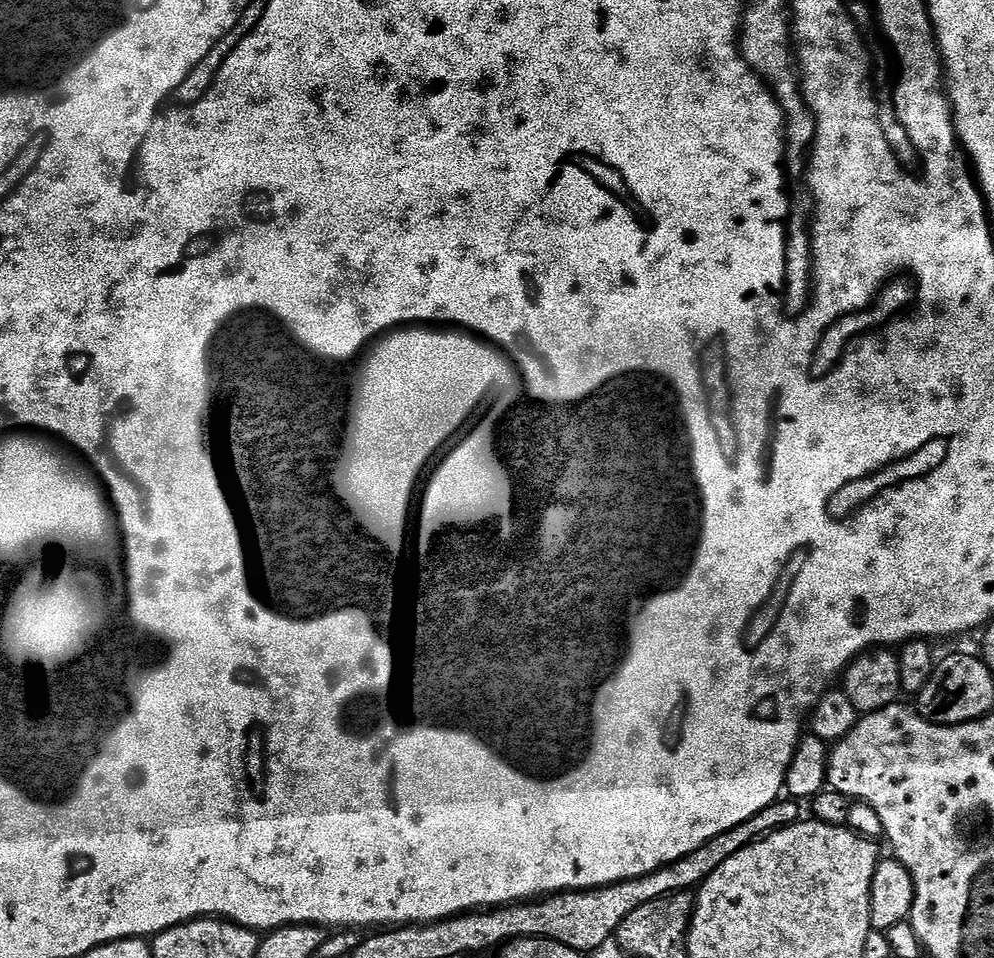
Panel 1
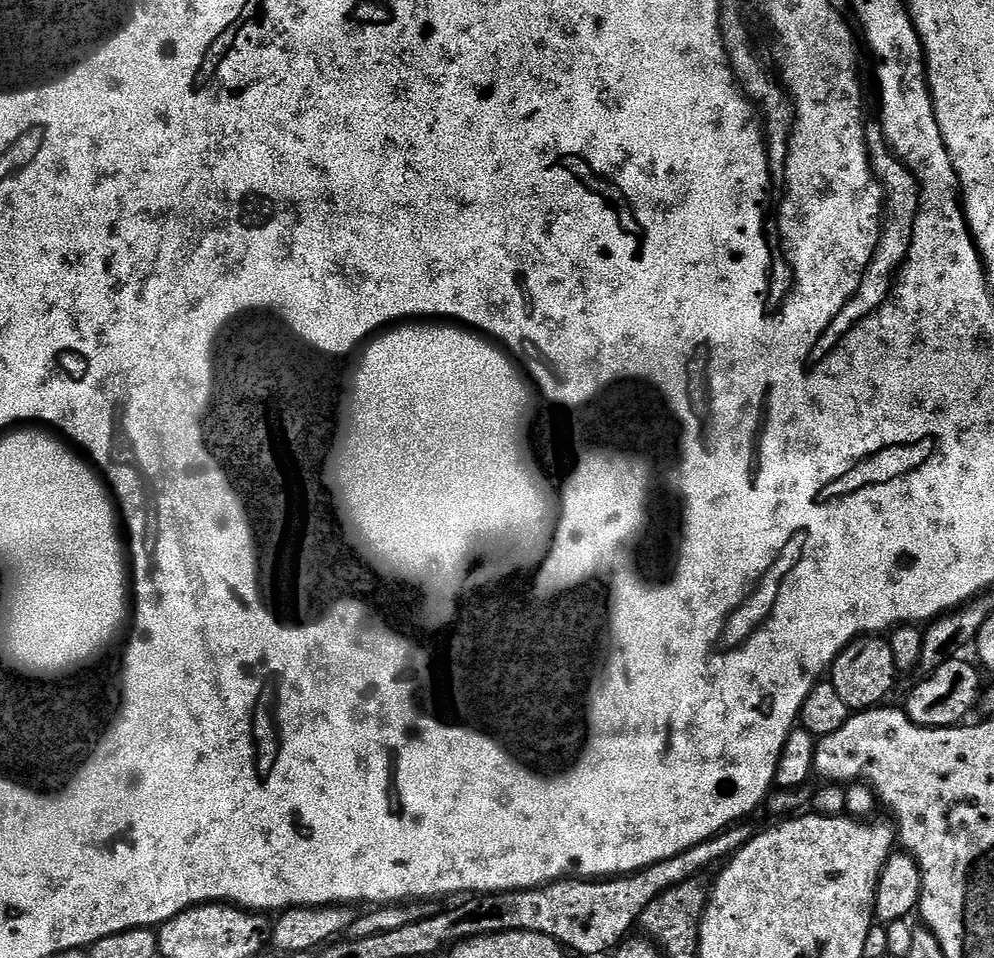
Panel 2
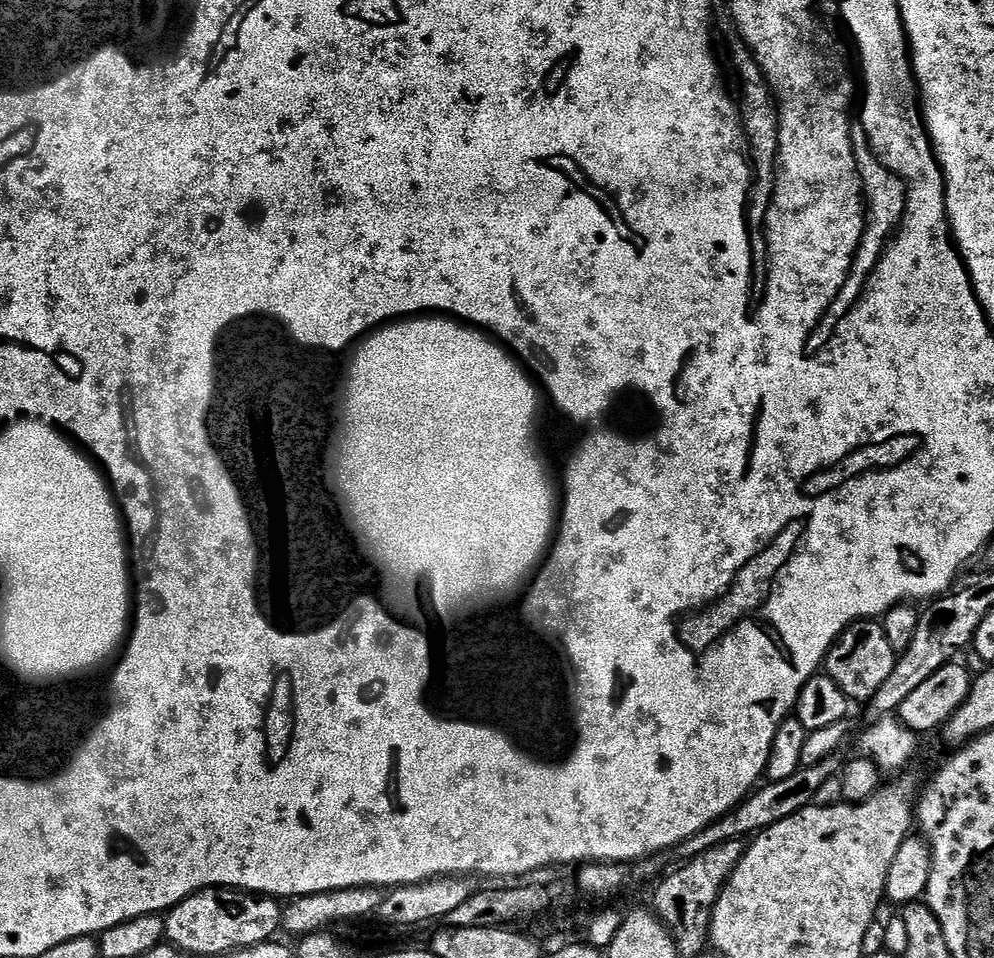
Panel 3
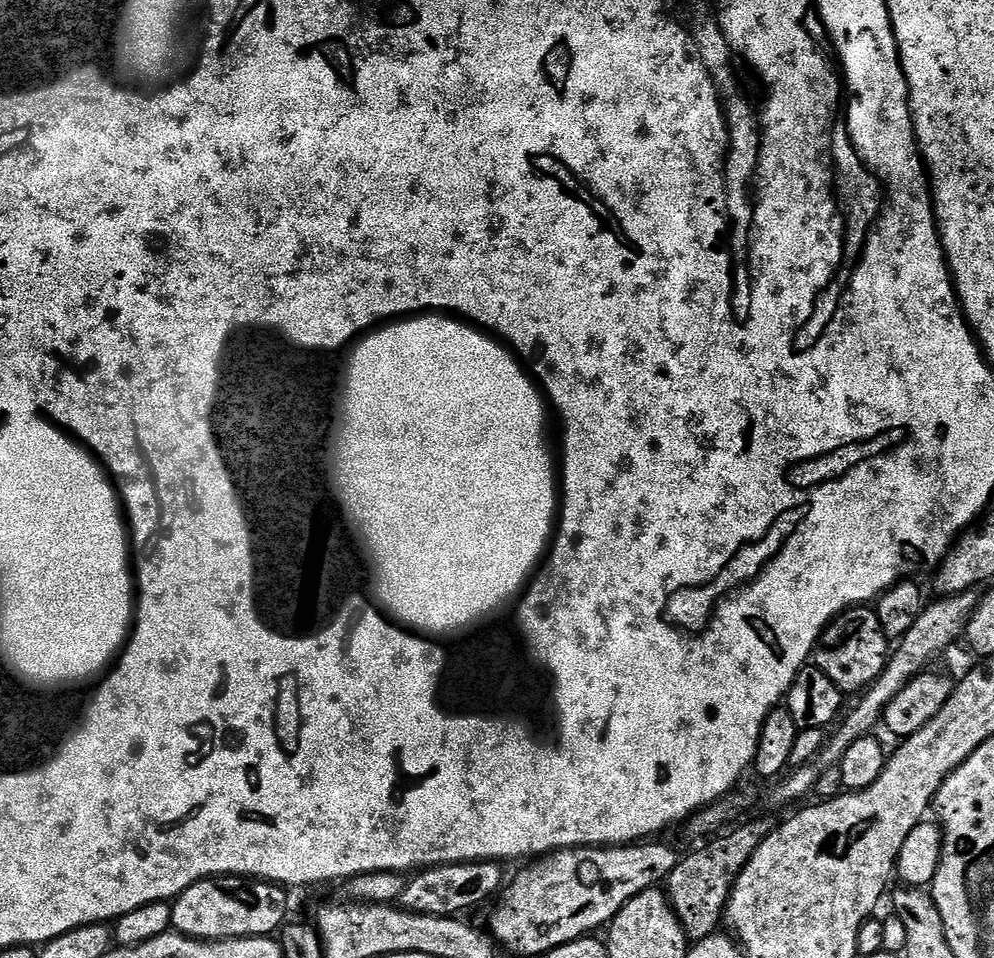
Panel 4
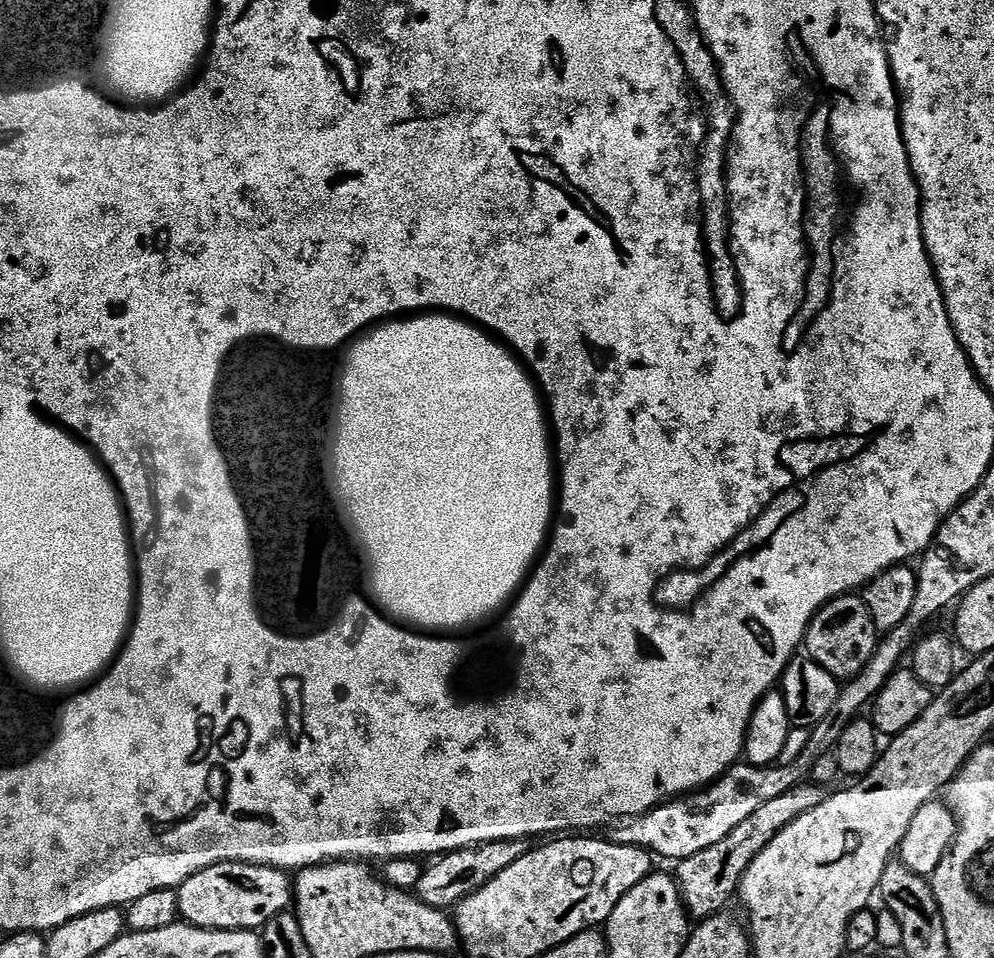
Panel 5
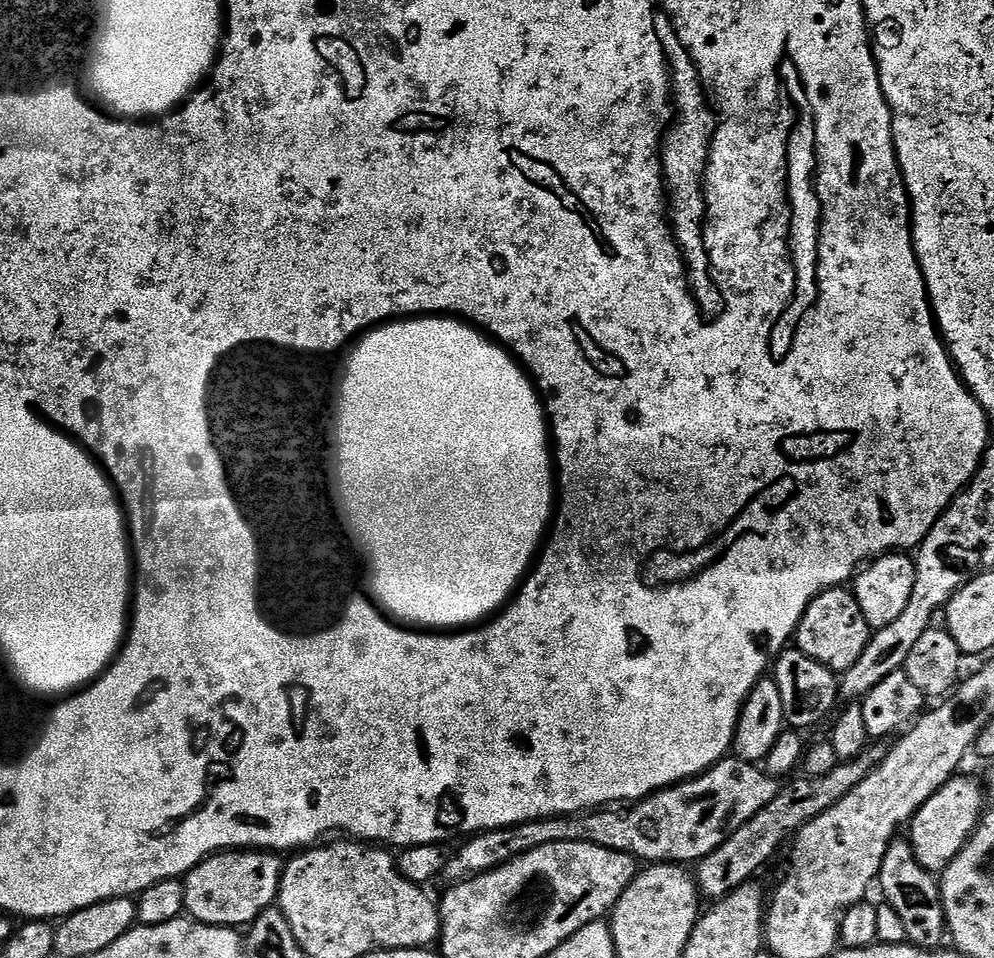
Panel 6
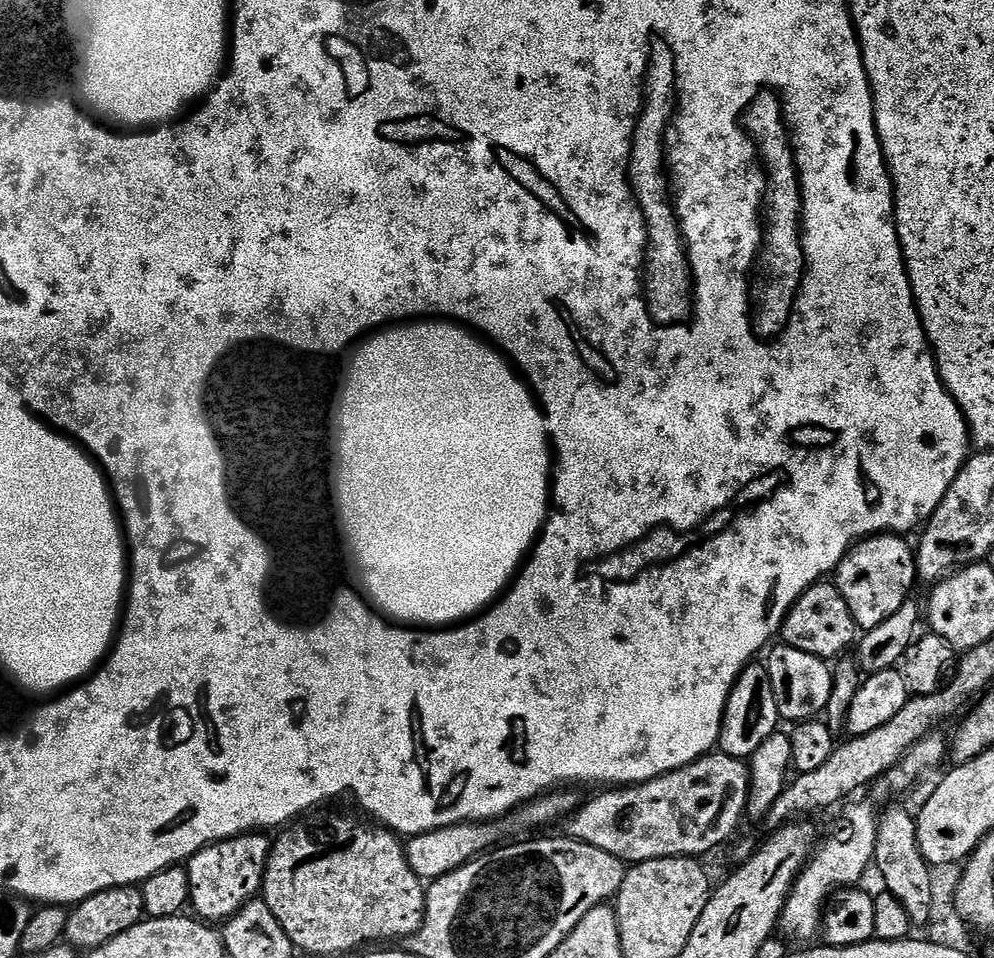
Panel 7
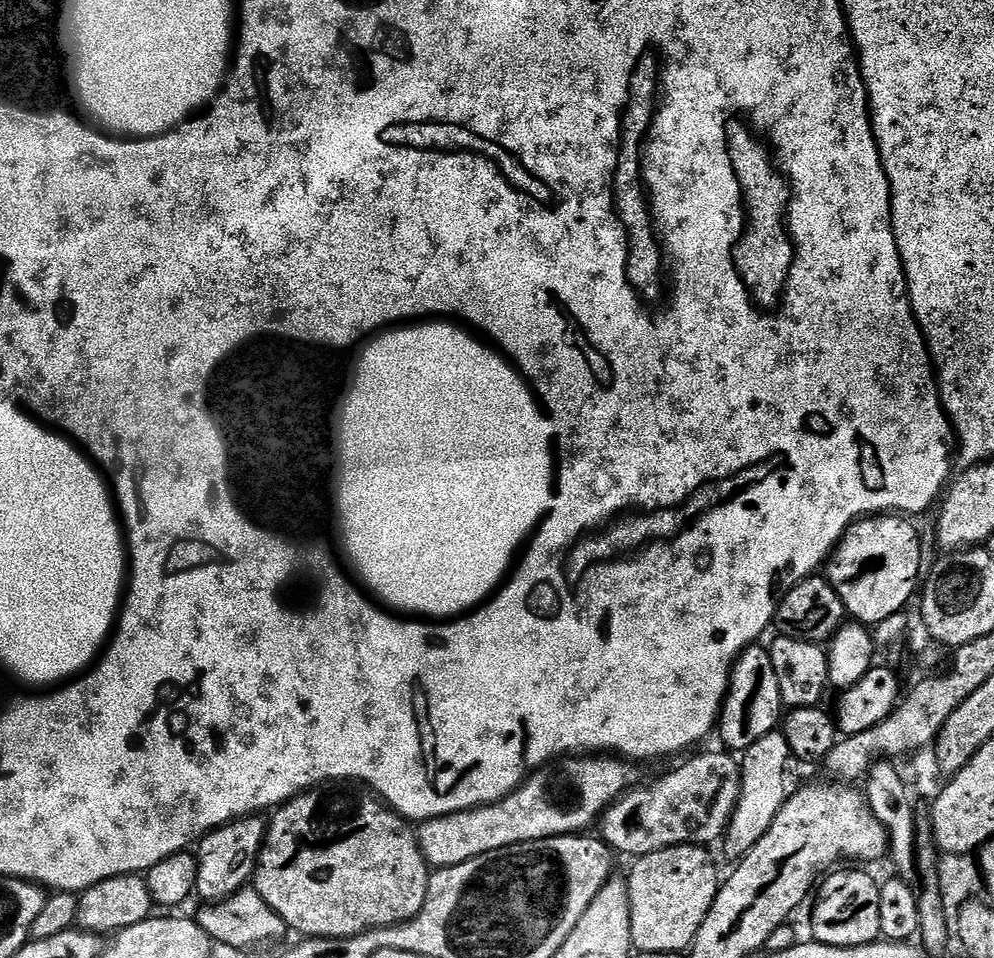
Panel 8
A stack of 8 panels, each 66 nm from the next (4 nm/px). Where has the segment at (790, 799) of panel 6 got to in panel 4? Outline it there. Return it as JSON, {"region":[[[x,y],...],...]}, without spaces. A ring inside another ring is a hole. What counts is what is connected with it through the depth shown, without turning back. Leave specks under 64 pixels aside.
{"region":[[[752,820],[749,824],[738,825],[733,832],[725,831],[701,843],[704,845],[697,852],[690,853],[685,860],[684,857],[677,859],[674,870],[668,875],[666,891],[668,901],[672,903],[672,909],[689,941],[717,935],[719,928],[716,927],[725,919],[728,899],[742,870],[750,858],[754,858],[758,846],[762,846],[762,842],[777,827],[777,821]]]}

